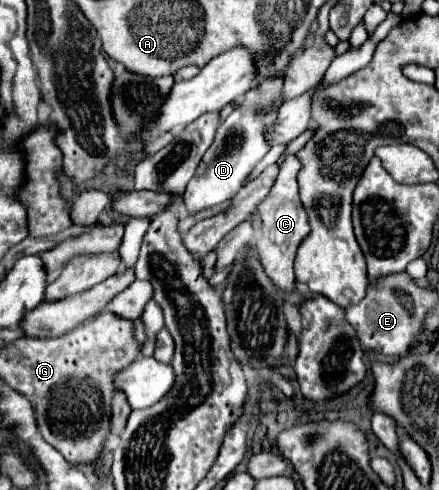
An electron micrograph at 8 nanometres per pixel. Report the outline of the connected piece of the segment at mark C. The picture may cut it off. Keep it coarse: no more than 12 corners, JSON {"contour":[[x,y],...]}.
{"contour":[[287,156],[265,200],[255,252],[281,290],[309,234],[297,194],[301,164]]}

